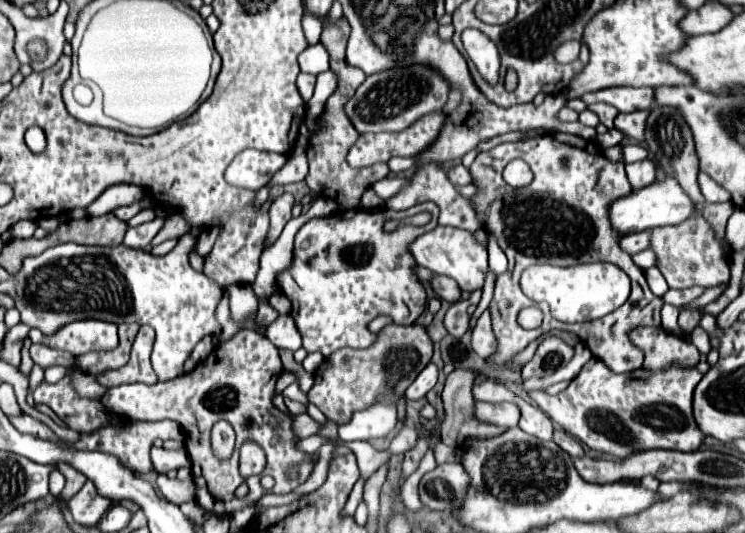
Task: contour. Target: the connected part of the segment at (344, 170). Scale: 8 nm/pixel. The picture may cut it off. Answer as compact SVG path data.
M341 19L335 27L323 27L323 35L321 35L321 43L327 47L329 55L331 55L331 69L339 75L339 85L335 89L335 93L327 99L325 105L325 113L321 117L319 129L315 131L315 135L309 139L309 147L307 147L307 159L309 159L309 175L305 179L307 187L317 193L319 197L331 199L339 205L339 209L357 209L359 207L359 199L363 195L363 191L367 187L371 187L373 183L377 183L379 179L385 179L389 175L389 165L387 163L375 163L373 167L363 167L363 169L355 169L347 163L347 151L355 145L355 139L359 137L359 133L355 131L353 123L347 119L347 115L343 113L343 105L347 103L347 99L351 99L351 95L355 95L357 87L365 81L365 73L359 69L351 69L345 63L345 47L347 47L347 39L349 39L351 27L347 23L347 19Z

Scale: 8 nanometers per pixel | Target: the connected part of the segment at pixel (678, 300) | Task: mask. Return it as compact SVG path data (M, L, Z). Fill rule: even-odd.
M689 287L689 289L681 289L681 291L675 291L675 289L669 289L665 295L663 295L663 301L665 303L671 303L675 307L681 307L681 305L687 305L691 303L693 299L697 299L699 295L703 295L705 289L701 287Z

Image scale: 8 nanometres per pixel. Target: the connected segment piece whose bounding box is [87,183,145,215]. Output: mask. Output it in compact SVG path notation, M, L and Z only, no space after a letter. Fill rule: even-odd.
M117 183L107 187L99 199L95 199L95 203L91 203L87 207L89 215L107 215L113 209L121 207L121 205L131 205L131 203L139 203L143 201L145 191L133 183Z

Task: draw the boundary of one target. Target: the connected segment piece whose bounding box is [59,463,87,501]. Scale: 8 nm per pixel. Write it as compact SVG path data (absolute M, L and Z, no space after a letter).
M59 463L59 471L67 477L67 485L65 485L63 493L61 493L61 499L67 501L71 495L75 495L75 493L85 485L87 479L85 479L79 471L75 471L73 467L67 467L67 465L63 465L63 463Z

